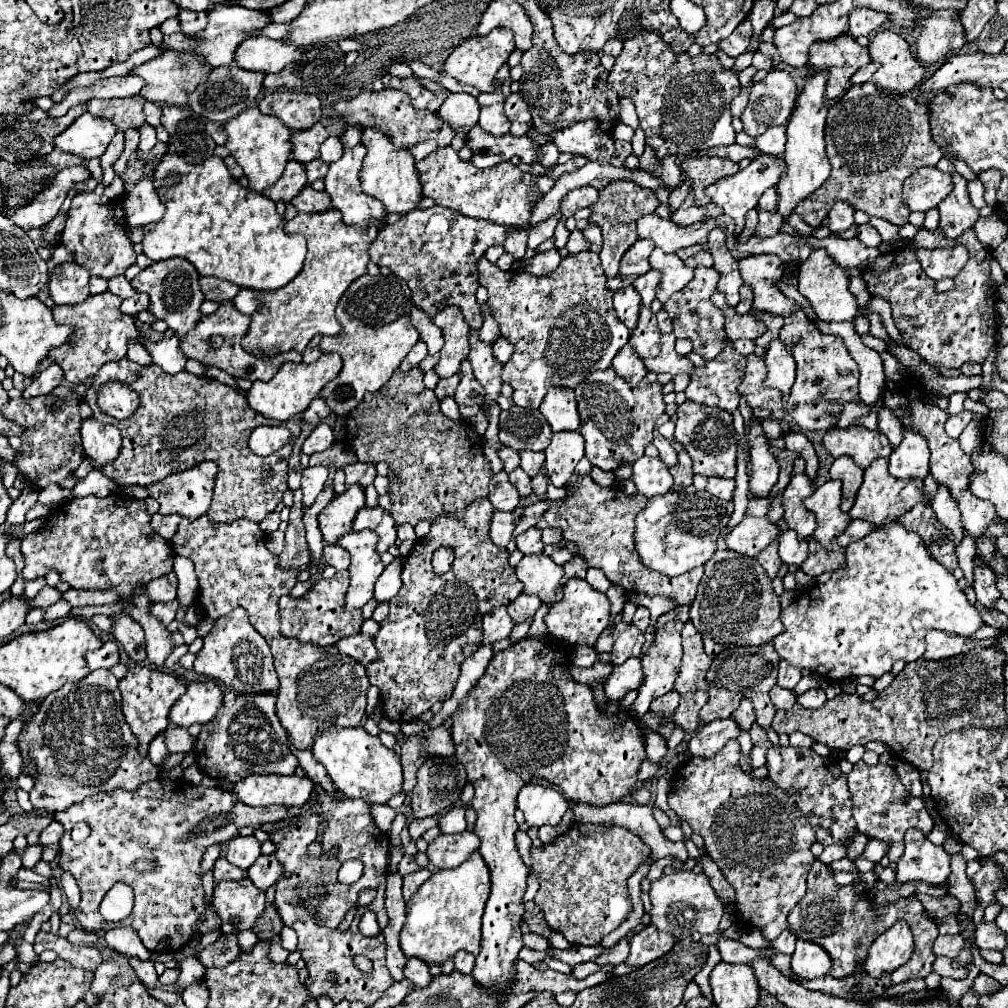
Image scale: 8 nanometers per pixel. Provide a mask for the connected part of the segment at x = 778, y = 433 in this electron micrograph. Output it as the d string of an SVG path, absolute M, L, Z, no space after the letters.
M754 411L754 417L758 417L758 419L760 419L760 423L762 423L762 427L764 427L764 433L768 435L768 439L770 439L770 441L774 441L774 439L778 439L778 437L782 437L782 435L784 435L784 429L782 429L780 421L764 419L764 417L760 417L760 411Z

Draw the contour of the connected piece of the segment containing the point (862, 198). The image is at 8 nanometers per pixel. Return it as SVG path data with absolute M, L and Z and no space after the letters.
M874 83L864 85L852 85L844 97L840 97L830 109L826 119L826 153L832 163L832 173L828 181L812 193L812 197L806 197L796 207L796 213L812 227L820 227L824 217L828 215L828 209L836 201L848 201L856 209L882 217L898 227L908 223L910 209L904 203L902 197L902 185L904 181L920 167L936 165L942 159L940 147L930 137L930 109L924 103L918 103L916 99L908 95L890 95L878 89Z

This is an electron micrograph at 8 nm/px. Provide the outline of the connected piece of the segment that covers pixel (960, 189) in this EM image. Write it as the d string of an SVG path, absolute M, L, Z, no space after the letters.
M952 173L952 175L954 175L954 181L956 181L956 187L938 205L938 211L940 211L940 229L942 229L942 233L944 233L946 239L960 237L964 231L972 229L974 223L980 217L980 211L970 203L968 189L966 189L968 181L962 175L958 175L958 173Z

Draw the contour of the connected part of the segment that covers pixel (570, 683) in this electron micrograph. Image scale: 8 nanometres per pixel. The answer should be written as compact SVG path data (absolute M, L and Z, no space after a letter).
M526 637L506 651L492 657L486 673L460 701L458 709L452 713L452 741L456 745L456 759L466 767L468 781L476 789L472 807L478 813L476 833L482 841L480 855L490 869L492 891L482 917L482 951L476 957L472 977L478 985L500 997L516 981L516 961L524 947L520 921L524 915L524 891L528 867L520 859L516 849L514 833L518 829L514 821L518 791L534 777L542 777L562 791L568 801L580 801L590 805L608 805L622 801L628 793L636 789L636 775L646 759L644 733L634 721L632 713L620 711L606 715L596 707L594 691L590 685L582 685L572 679L570 671L564 667L566 659L572 657L572 647L556 637Z

